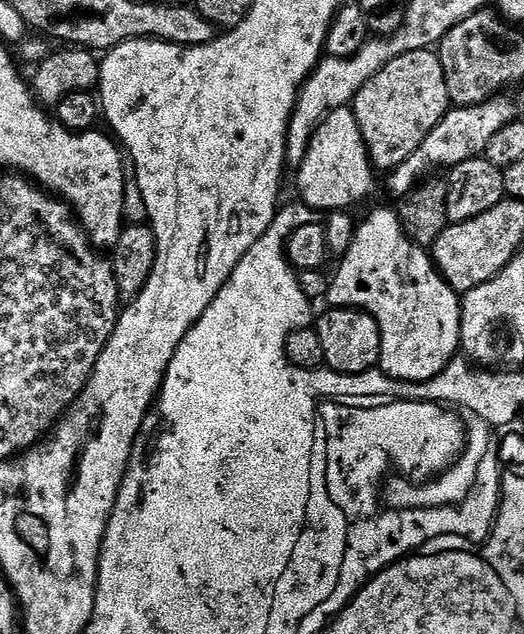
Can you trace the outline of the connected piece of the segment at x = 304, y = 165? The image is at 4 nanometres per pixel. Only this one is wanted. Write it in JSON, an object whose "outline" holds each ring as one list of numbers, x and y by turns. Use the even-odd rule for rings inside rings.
{"outline":[[352,107,336,108,325,115,309,140,307,152,296,169,297,188,313,208,341,210,345,204,357,204,373,188,375,169,359,130]]}

